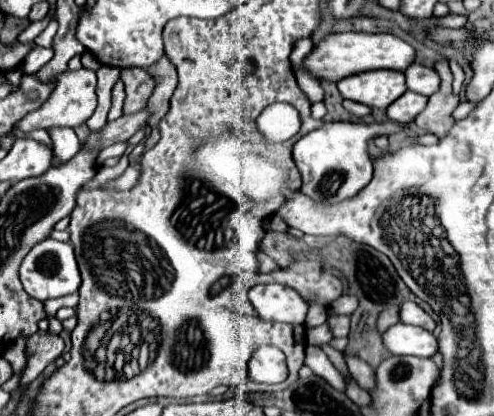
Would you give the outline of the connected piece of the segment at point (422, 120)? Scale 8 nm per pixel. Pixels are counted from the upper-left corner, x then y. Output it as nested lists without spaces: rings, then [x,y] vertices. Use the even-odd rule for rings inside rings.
[[[439,59],[439,61],[435,61],[433,67],[441,77],[441,87],[435,95],[429,97],[429,103],[423,109],[423,113],[419,113],[415,117],[415,125],[419,129],[425,129],[427,133],[443,139],[455,125],[453,111],[457,109],[461,97],[453,93],[453,73],[451,73],[447,61]]]

